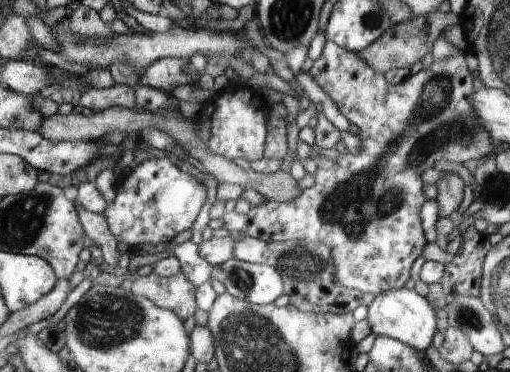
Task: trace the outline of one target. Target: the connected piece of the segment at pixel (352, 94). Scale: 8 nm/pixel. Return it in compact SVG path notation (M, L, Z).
M326 41L322 54L318 60L313 62L312 68L309 73L312 78L320 85L320 88L332 98L336 103L338 110L345 116L351 124L358 126L360 133L358 136L362 139L362 148L359 149L357 154L342 148L338 151L333 152L322 152L319 151L319 155L314 159L316 163L316 171L313 173L315 178L314 185L310 188L301 190L301 193L291 201L281 203L278 201L268 201L259 207L251 208L245 215L241 215L236 211L225 212L219 219L224 224L224 229L229 234L236 235L239 237L254 237L255 239L263 240L267 243L279 243L282 241L302 241L303 243L322 243L324 246L331 250L331 262L335 268L333 274L334 283L338 283L343 287L349 289L356 289L363 294L374 294L378 296L380 293L388 293L396 288L402 288L404 284L408 283L410 278L410 268L414 264L414 260L422 254L424 246L427 242L425 239L425 232L422 232L422 208L425 206L426 198L424 198L424 182L422 182L422 172L428 170L428 168L434 168L436 162L440 160L448 160L452 164L466 164L469 160L482 160L487 159L492 152L493 138L490 133L482 126L479 121L478 115L475 113L472 97L475 93L477 86L477 79L468 70L466 56L459 50L459 54L456 57L448 57L439 61L434 61L428 70L421 70L416 75L409 75L403 81L398 84L390 84L382 72L377 71L374 67L371 67L362 58L360 53L348 50L344 47L338 46L335 42Z

